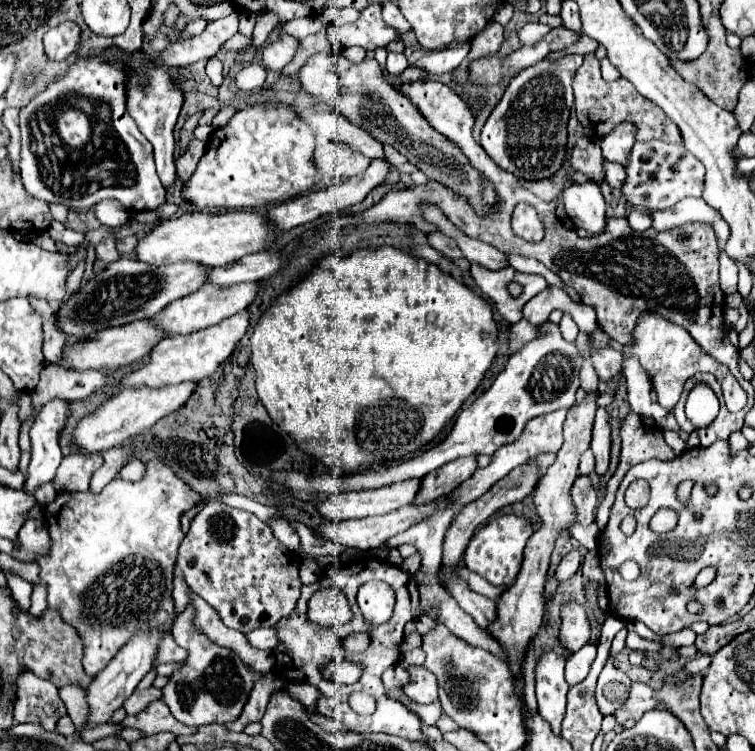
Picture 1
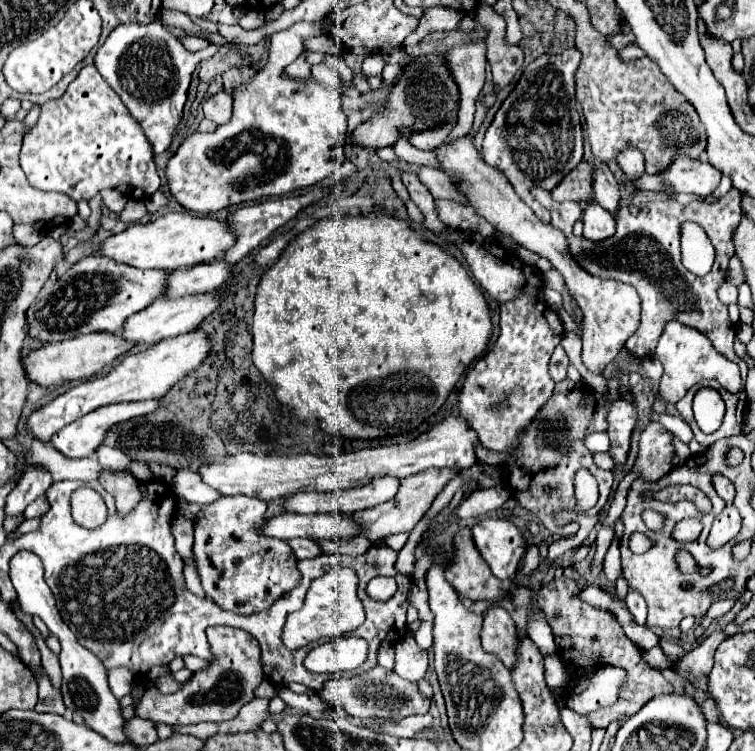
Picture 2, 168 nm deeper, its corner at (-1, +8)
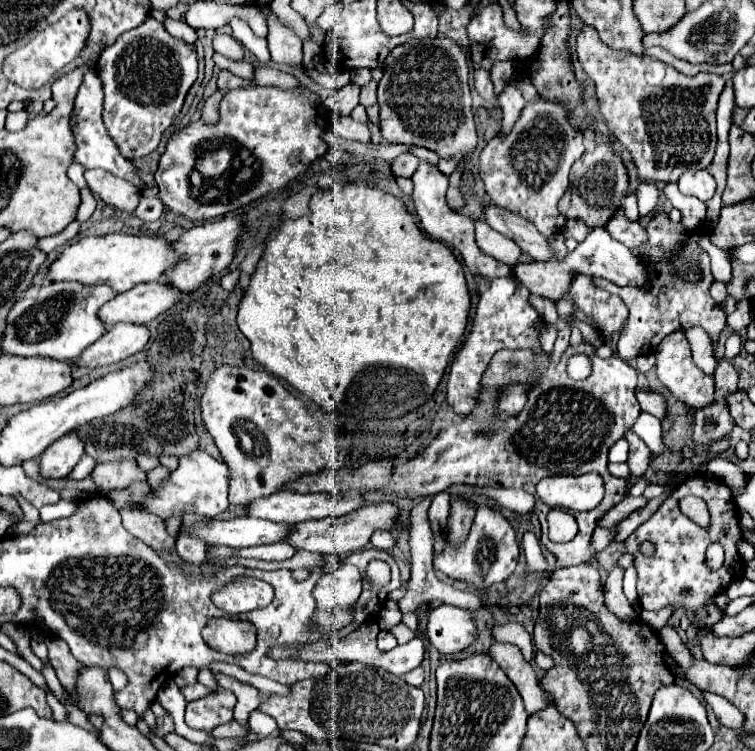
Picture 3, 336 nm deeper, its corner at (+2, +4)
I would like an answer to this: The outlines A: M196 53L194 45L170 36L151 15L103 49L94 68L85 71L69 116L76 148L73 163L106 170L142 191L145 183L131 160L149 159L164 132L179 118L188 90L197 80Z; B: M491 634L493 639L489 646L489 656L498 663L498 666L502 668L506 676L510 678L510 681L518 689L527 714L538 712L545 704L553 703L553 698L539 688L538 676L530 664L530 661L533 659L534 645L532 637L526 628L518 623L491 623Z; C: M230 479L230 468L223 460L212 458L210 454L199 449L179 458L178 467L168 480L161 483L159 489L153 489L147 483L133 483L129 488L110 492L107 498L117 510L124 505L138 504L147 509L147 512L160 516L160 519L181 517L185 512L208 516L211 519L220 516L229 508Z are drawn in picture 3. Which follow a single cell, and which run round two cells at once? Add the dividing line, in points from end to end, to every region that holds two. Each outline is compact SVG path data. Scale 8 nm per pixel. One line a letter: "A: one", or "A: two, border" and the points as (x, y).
A: two, border (95, 68), (95, 72), (102, 84), (103, 124), (119, 151), (130, 160)
B: two, border (493, 639), (513, 643), (529, 661)
C: one

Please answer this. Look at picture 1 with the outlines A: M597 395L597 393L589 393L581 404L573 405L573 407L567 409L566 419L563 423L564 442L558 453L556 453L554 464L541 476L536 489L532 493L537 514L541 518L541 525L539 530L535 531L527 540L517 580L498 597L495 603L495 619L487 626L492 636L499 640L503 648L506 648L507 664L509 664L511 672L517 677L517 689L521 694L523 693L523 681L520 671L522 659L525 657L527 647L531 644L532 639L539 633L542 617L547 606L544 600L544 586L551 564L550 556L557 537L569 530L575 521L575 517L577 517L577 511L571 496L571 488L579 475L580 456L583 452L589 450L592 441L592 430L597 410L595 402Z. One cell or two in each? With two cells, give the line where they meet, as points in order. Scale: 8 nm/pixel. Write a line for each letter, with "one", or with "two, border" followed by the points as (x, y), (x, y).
A: one

